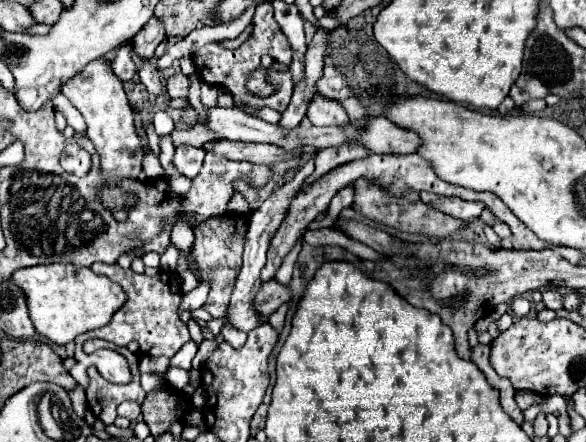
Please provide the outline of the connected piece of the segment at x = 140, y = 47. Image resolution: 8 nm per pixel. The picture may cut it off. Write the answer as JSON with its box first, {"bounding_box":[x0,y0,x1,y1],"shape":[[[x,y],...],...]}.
{"bounding_box":[132,16,166,58],"shape":[[[152,16],[148,20],[148,24],[144,24],[144,28],[140,28],[140,32],[132,38],[136,54],[142,58],[152,58],[156,46],[166,38],[164,32],[164,22],[158,20],[156,16]]]}

